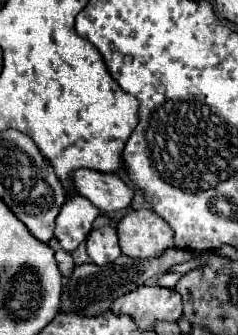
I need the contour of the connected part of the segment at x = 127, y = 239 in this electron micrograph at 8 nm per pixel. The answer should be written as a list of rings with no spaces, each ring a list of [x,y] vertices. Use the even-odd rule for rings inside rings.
[[[139,209],[125,215],[117,225],[117,233],[123,255],[135,259],[157,257],[175,247],[171,227],[149,209]]]

